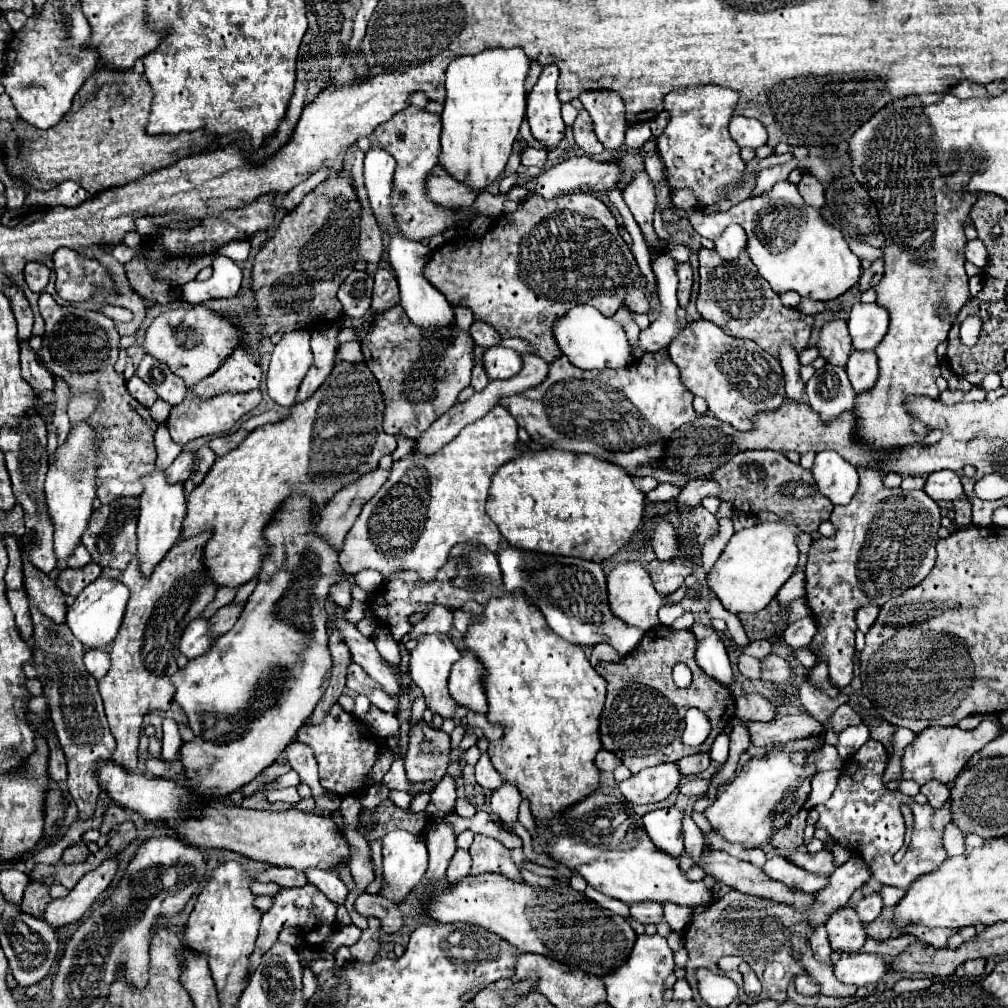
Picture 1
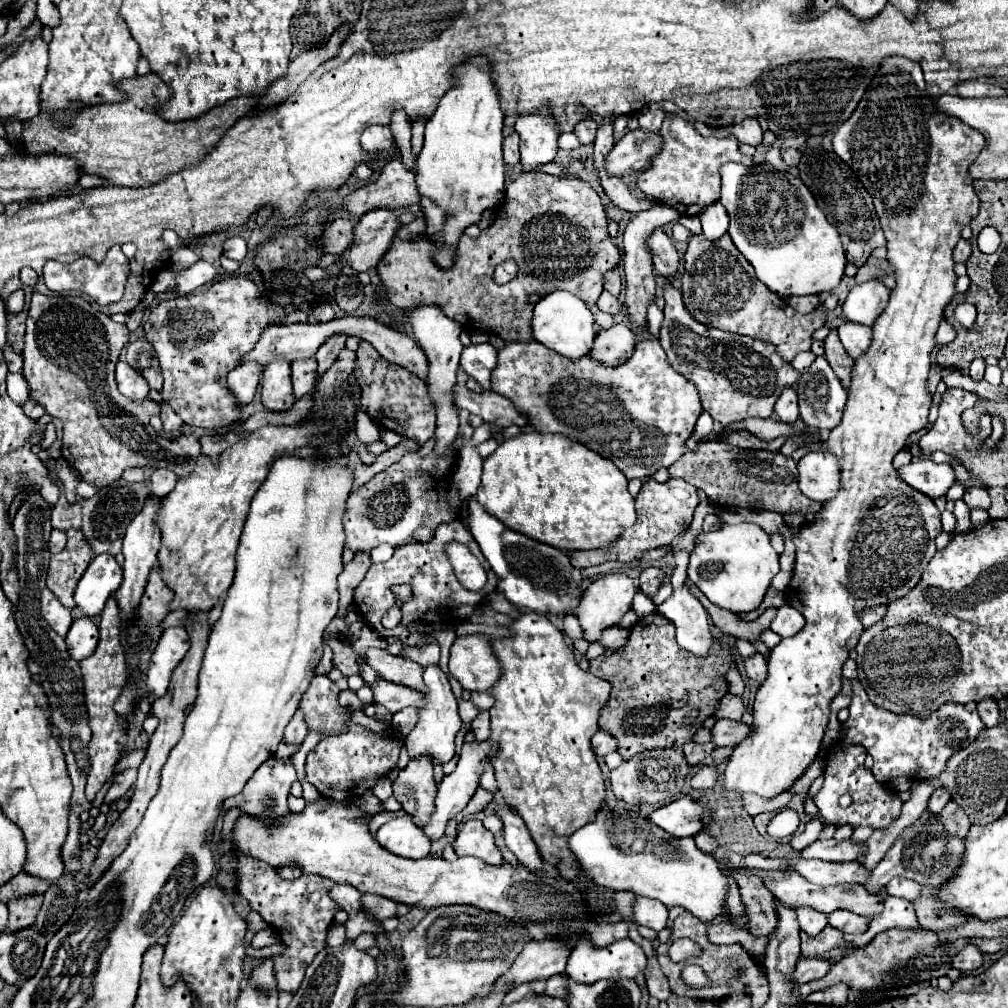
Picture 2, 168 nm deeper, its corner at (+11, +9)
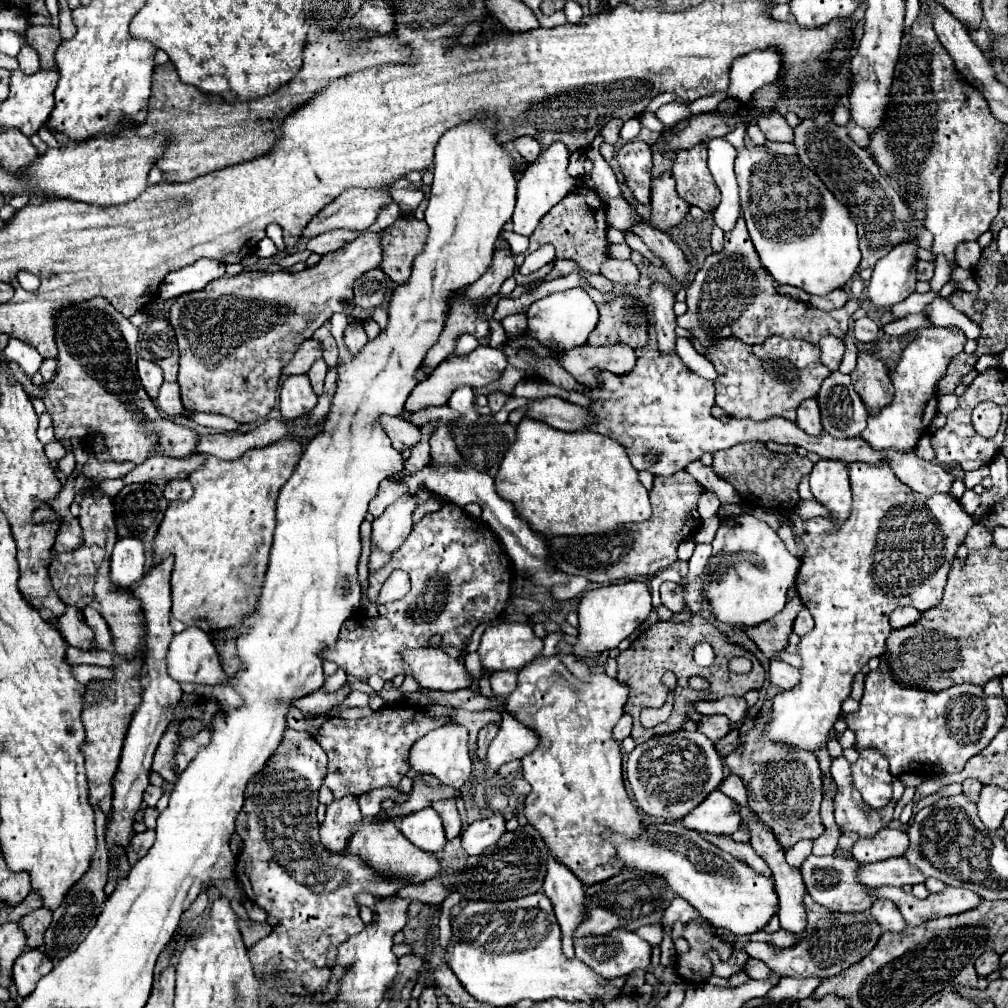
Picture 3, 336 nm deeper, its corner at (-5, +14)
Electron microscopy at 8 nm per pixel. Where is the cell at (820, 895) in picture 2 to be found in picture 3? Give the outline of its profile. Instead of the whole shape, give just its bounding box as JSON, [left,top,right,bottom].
[870,886,982,924]

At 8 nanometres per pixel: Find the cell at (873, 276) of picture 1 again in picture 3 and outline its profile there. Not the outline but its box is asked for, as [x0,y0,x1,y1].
[918,260,934,282]

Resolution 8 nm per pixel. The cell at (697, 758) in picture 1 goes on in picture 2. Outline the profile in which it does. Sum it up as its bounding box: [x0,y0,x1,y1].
[684,741,716,765]

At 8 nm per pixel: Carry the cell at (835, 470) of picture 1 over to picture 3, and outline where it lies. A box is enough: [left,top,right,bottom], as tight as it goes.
[810,460,850,524]

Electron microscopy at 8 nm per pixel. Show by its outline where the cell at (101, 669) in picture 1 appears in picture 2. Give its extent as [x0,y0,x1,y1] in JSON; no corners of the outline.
[66,617,98,661]

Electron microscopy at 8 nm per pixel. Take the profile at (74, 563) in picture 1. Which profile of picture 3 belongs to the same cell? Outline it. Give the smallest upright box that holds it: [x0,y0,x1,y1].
[54,514,82,552]

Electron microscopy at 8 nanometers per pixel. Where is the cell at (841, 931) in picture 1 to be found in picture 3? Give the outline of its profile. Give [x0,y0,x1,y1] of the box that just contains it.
[870,900,906,932]

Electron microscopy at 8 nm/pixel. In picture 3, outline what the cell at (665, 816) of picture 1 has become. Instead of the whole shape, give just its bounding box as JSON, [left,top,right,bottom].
[682,790,740,836]

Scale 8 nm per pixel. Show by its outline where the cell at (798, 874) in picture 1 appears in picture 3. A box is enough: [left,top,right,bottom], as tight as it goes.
[858,858,926,888]

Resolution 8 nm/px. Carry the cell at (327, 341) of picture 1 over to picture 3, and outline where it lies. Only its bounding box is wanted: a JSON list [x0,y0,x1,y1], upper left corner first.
[308,360,328,396]

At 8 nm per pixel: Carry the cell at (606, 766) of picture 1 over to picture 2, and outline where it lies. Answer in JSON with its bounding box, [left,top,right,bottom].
[592,731,616,757]

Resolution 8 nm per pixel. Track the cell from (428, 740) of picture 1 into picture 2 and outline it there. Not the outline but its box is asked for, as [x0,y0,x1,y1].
[394,755,436,825]

